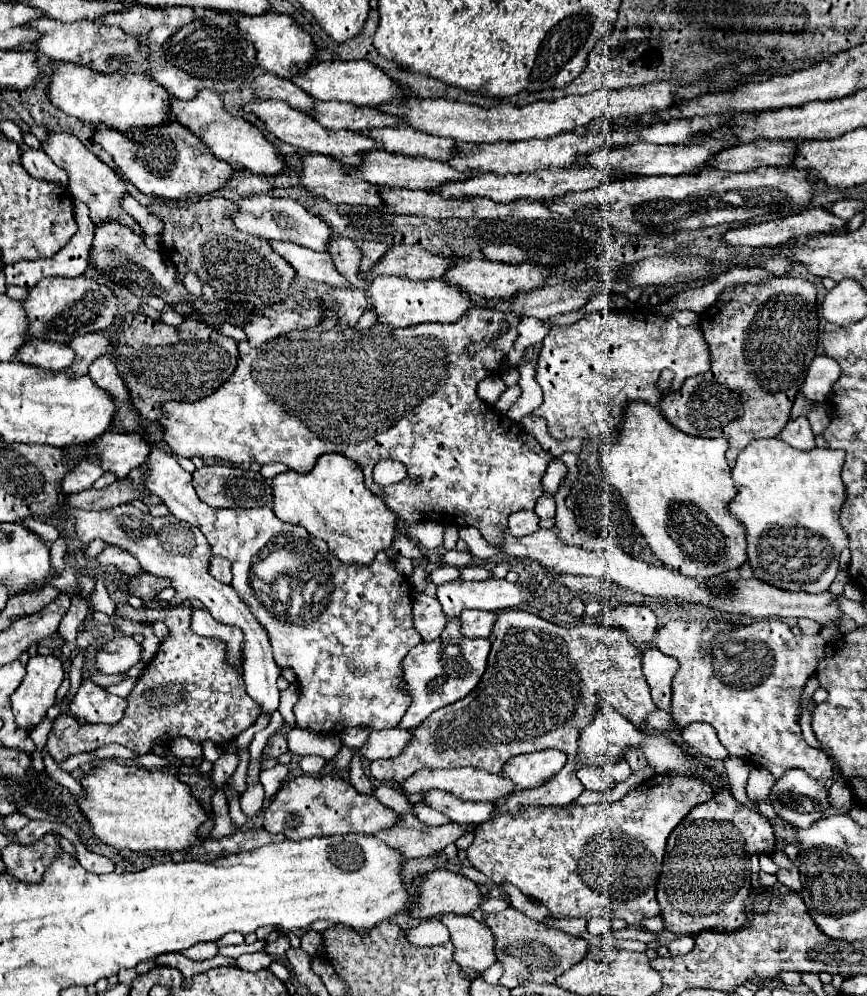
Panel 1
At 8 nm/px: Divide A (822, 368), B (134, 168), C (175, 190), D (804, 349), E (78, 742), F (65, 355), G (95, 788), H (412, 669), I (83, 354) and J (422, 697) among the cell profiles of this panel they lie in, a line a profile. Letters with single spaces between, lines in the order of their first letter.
A
B C
D
E
F
G
H J
I

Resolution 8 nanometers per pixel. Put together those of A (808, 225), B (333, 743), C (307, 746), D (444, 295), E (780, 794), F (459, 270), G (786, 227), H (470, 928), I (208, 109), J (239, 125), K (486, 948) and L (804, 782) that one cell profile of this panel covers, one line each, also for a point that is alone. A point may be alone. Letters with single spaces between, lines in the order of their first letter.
A G
B C
D
E L
F
H K
I J

